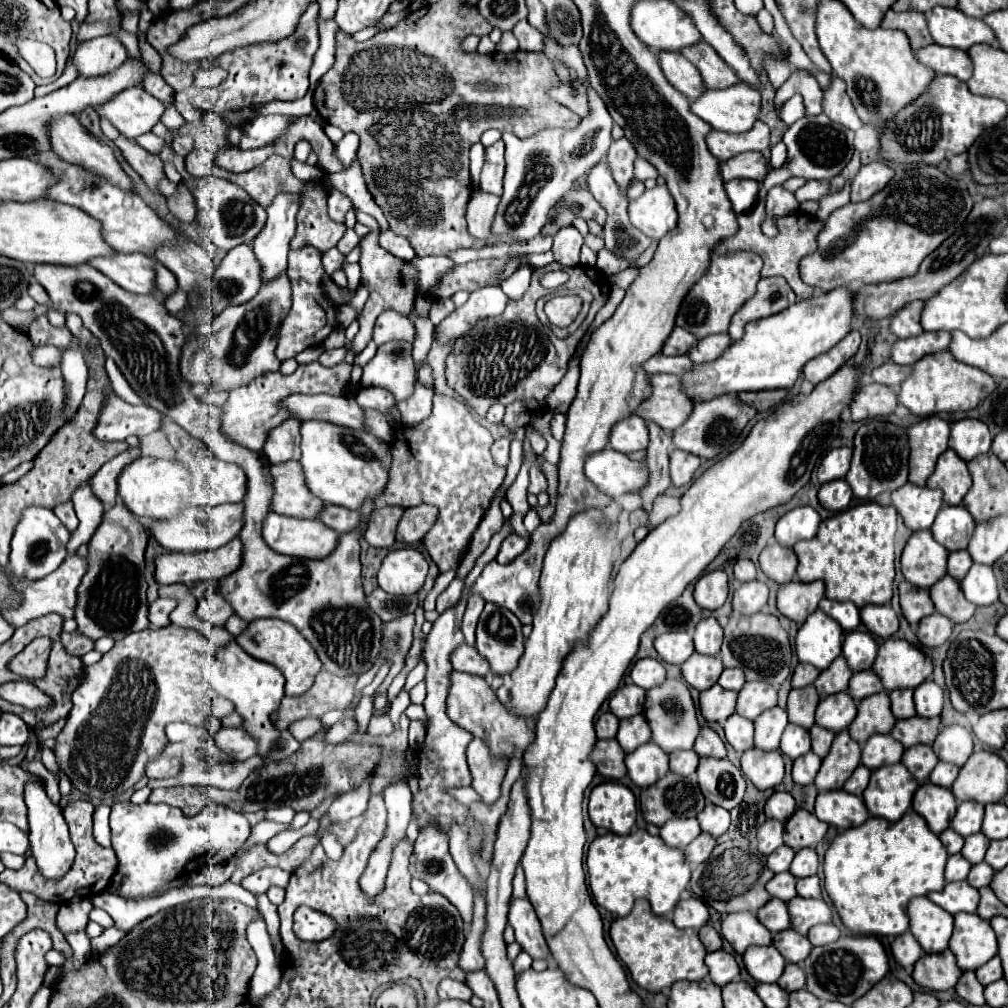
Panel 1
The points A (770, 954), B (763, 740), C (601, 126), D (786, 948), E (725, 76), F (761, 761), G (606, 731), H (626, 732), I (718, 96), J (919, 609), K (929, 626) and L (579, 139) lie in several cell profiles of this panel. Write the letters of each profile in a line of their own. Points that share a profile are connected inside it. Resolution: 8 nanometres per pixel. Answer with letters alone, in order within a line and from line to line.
A
B
C L
D
E
F
G
H
I
J
K

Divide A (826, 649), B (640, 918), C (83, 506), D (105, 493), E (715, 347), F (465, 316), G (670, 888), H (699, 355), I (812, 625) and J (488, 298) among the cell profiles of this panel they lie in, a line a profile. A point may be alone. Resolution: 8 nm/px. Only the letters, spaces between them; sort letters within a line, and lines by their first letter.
A I
B
C
D
E H
F J
G

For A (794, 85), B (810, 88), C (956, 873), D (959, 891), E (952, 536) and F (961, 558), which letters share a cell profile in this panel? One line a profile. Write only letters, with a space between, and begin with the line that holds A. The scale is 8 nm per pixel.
A B
C
D
E
F

